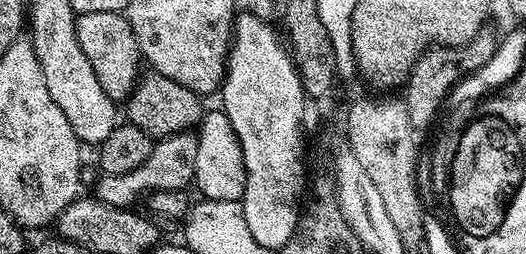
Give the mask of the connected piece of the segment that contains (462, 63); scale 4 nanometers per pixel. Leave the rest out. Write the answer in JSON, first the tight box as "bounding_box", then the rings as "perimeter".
{"bounding_box":[402,30,498,128],"perimeter":[[[480,30],[478,36],[474,36],[474,40],[470,40],[465,46],[429,46],[416,61],[402,90],[402,101],[413,127],[420,128],[430,124],[432,126],[437,121],[437,115],[449,91],[455,89],[460,81],[482,68],[494,56],[498,38],[497,35],[492,35],[490,30]]]}

